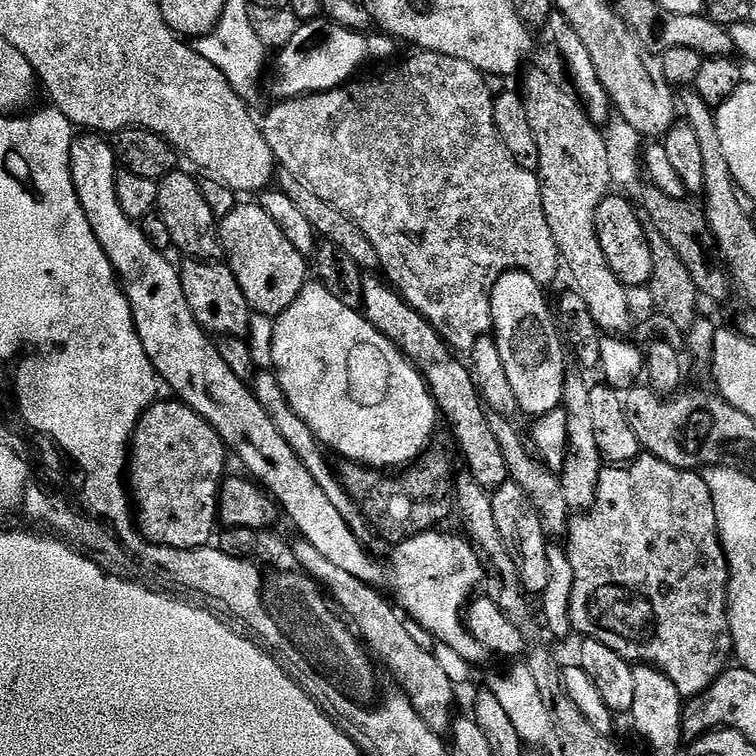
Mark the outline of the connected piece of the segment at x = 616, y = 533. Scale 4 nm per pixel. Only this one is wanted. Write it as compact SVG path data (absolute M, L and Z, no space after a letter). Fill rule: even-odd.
M641 454L635 460L623 466L608 466L603 469L597 484L596 500L592 507L583 514L576 514L567 522L566 539L568 553L566 559L573 570L573 590L570 598L569 616L572 627L580 636L595 637L598 642L611 645L623 660L637 665L651 664L678 686L681 697L701 696L720 675L729 667L729 658L733 655L732 634L728 621L728 579L729 568L727 554L720 544L719 522L716 521L715 504L712 501L710 486L699 471L686 468L675 468L656 456ZM643 544L648 544L648 556L644 553ZM648 568L648 580L642 573Z

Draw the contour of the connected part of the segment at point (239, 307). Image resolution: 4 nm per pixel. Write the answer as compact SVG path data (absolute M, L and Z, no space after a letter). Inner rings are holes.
M195 258L187 262L189 264L185 268L179 269L180 281L186 302L201 328L209 334L217 332L220 338L247 337L248 323L254 319L254 312L229 265L224 262L201 262Z

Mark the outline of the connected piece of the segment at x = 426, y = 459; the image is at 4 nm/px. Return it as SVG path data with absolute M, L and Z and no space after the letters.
M433 447L425 452L407 470L399 473L400 480L387 471L361 464L355 460L344 460L338 468L338 479L353 505L360 507L368 515L372 524L380 527L380 532L388 540L403 542L412 536L431 532L443 520L454 516L456 503L456 482L458 471L448 461L442 449Z

